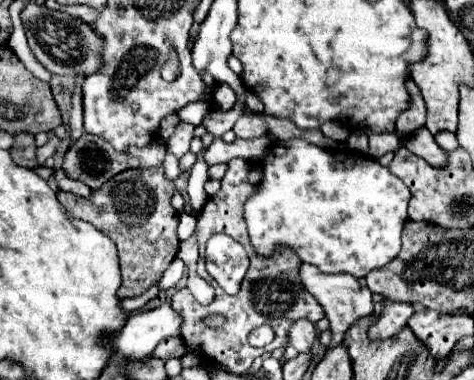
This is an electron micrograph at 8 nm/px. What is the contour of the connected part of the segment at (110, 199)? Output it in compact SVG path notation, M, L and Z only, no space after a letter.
M163 167L121 171L109 179L109 183L103 183L99 189L91 191L89 199L63 191L57 193L57 199L69 215L95 225L117 245L121 263L121 287L117 295L121 299L143 295L161 279L163 271L177 257L179 215L171 207L171 195L173 181L165 177Z

